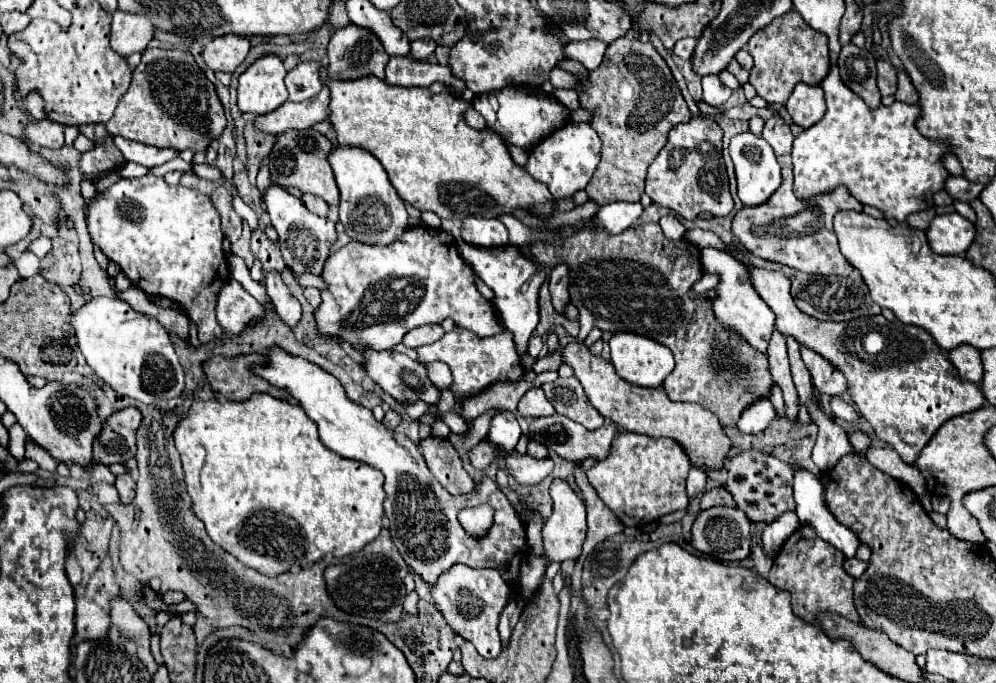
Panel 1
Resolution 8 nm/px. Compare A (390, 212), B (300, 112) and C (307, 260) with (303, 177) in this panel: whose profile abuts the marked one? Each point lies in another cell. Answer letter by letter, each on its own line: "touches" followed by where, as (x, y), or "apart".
A: touches (333, 175)
B: touches (294, 128)
C: touches (277, 184)

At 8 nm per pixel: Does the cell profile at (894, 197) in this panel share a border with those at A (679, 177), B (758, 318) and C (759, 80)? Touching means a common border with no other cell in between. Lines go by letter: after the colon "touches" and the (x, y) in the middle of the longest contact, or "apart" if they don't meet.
A: apart
B: apart
C: touches (825, 76)

